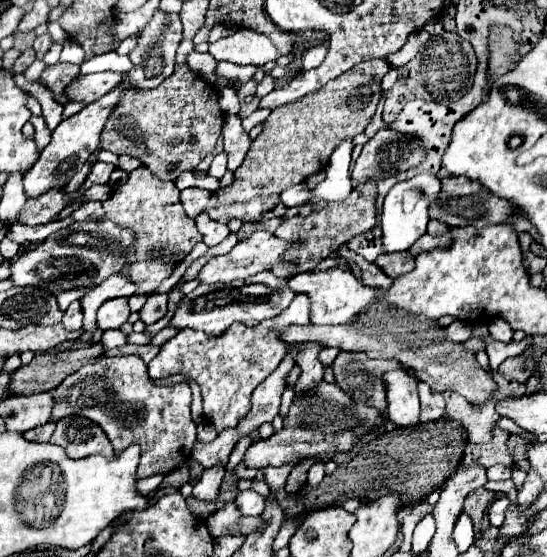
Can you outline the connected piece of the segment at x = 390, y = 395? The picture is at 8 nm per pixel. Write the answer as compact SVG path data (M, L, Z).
M391 370L383 376L387 382L387 418L395 426L413 426L419 422L417 380L407 370Z

